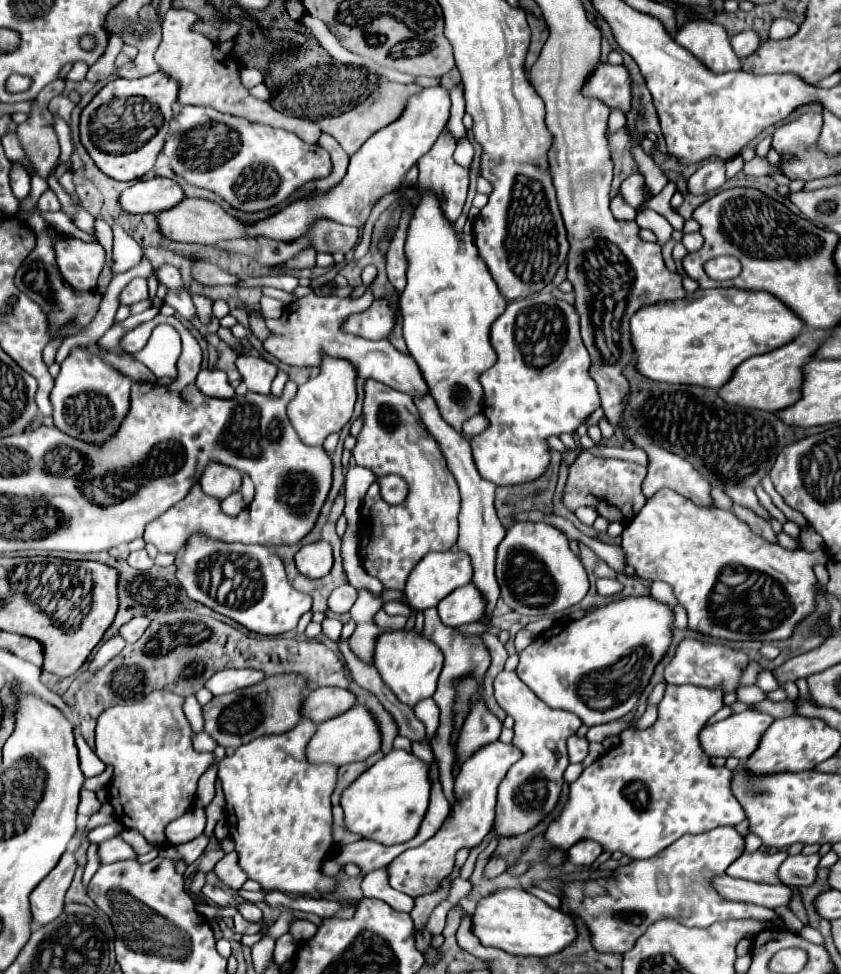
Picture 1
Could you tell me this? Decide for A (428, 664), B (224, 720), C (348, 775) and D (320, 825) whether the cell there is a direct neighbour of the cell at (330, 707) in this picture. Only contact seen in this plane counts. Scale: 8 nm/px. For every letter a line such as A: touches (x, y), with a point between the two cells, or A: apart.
A: apart
B: touches (301, 704)
C: apart
D: touches (311, 720)

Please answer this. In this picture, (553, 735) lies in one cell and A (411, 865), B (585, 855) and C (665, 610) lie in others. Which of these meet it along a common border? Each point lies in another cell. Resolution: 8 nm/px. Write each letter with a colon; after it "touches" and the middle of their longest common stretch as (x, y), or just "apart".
A: touches (502, 780)
B: apart
C: touches (544, 701)

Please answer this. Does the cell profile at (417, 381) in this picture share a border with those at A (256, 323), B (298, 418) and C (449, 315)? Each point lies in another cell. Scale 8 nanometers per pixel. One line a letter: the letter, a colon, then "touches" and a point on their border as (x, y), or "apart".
A: touches (267, 330)
B: touches (340, 357)
C: touches (421, 372)

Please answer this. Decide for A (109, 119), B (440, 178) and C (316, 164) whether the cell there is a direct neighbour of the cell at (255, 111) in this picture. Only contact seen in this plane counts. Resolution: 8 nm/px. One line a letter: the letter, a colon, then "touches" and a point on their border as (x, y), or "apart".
A: touches (172, 79)
B: apart
C: touches (265, 124)

